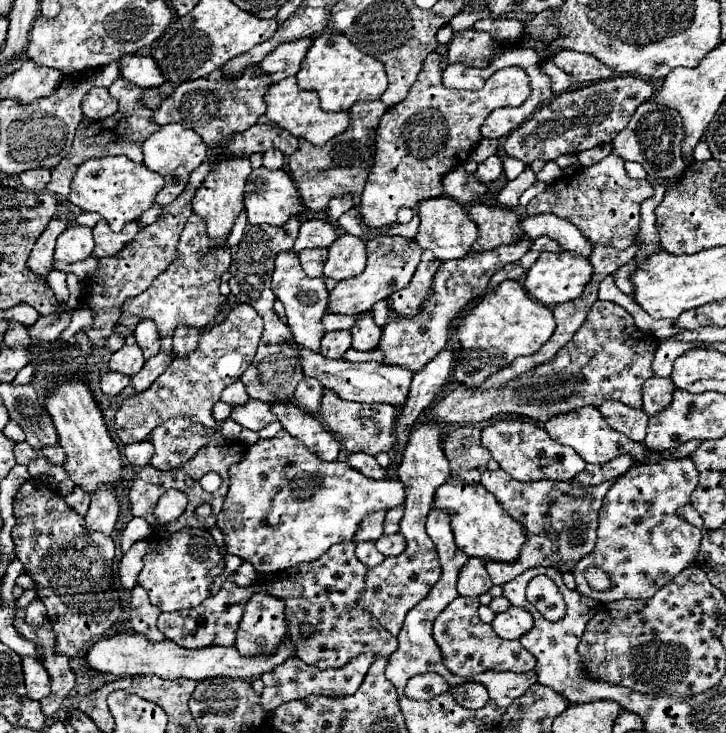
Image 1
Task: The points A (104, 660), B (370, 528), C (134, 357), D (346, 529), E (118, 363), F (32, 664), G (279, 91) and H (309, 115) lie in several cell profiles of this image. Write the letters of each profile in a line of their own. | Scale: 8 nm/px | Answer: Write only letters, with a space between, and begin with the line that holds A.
A
B
C E
D
F
G H

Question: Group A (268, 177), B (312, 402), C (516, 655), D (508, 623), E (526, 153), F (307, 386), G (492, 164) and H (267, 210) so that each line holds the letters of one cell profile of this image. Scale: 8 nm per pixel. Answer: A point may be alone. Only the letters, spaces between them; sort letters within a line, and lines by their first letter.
A H
B F
C
D
E
G

